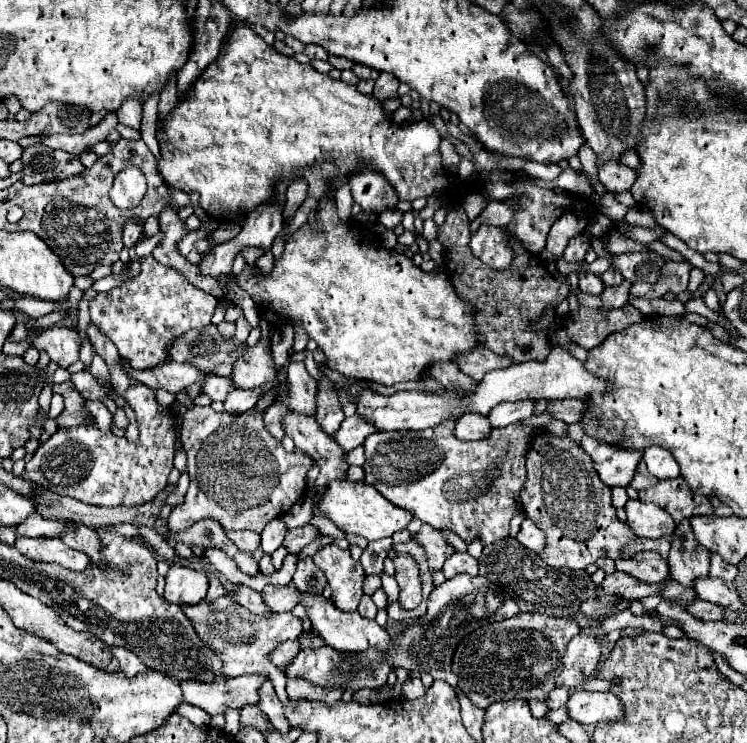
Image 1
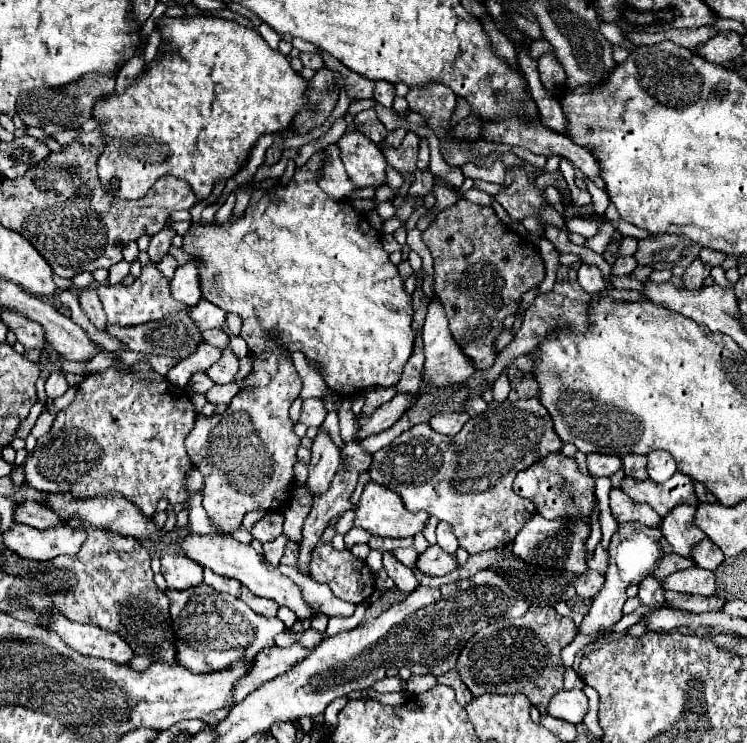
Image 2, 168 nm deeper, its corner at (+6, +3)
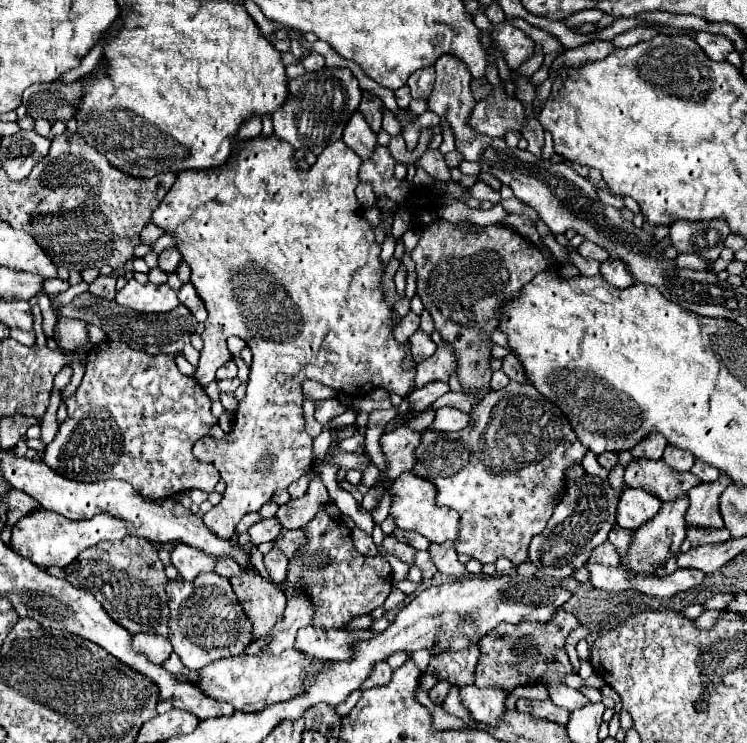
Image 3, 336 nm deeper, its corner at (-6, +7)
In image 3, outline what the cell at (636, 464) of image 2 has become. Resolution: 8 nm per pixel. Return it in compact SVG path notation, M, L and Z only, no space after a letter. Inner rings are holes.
M652 433L650 437L646 437L640 445L636 445L636 447L632 449L632 455L634 455L636 459L648 457L648 459L658 461L658 459L662 459L664 449L666 449L664 437L660 437L660 433Z

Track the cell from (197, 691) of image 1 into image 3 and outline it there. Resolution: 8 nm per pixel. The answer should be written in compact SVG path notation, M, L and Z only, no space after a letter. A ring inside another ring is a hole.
M304 627L298 631L294 649L306 657L316 659L348 659L352 655L352 643L356 639L370 639L372 631L344 631L344 629L316 629Z

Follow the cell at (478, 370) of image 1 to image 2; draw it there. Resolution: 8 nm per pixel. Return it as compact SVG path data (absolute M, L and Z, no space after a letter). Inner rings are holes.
M430 301L430 305L428 305L428 315L426 315L422 339L426 343L426 361L424 361L422 387L430 387L430 385L432 387L442 385L444 387L444 385L450 385L450 383L462 383L476 371L476 367L468 361L468 357L464 357L464 353L460 353L460 347L452 339L450 329L448 329L448 321L444 317L444 309L438 301Z

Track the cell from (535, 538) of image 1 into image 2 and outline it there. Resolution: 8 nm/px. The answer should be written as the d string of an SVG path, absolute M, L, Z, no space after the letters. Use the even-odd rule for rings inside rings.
M534 515L528 525L524 525L522 533L514 539L514 555L522 561L542 567L542 569L564 569L572 573L584 573L586 567L586 541L590 537L590 527L584 523L584 517L576 515L570 521L562 517L544 519L542 515Z

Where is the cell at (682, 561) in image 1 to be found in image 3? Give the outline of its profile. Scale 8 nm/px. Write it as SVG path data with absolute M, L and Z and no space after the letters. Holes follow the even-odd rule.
M722 475L714 483L700 483L696 489L688 491L690 507L686 511L686 525L692 527L708 527L708 529L720 529L724 527L724 521L718 513L718 497L730 483L728 475Z

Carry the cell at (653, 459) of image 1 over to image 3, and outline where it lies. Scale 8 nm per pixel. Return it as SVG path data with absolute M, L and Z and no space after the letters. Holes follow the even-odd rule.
M672 445L666 447L662 461L664 461L668 467L678 469L678 471L682 471L682 473L690 471L692 465L694 465L694 457L692 457L692 453L682 451L682 449L678 449L678 447L672 447Z

